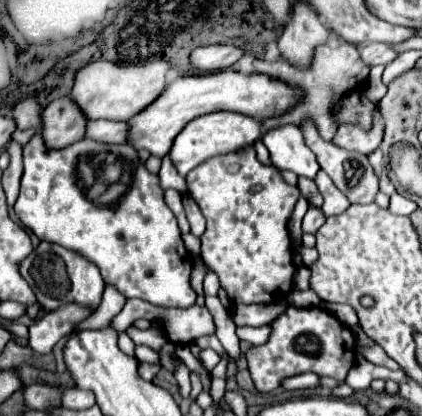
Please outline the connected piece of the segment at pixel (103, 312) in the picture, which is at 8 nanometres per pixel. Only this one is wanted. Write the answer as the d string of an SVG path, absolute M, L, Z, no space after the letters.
M106 283L106 289L104 289L104 297L102 297L102 305L98 307L98 311L90 317L90 319L84 319L76 325L76 331L82 331L82 329L98 329L98 327L108 327L112 317L120 313L120 309L124 307L124 301L126 297L114 287L114 285L108 285Z

